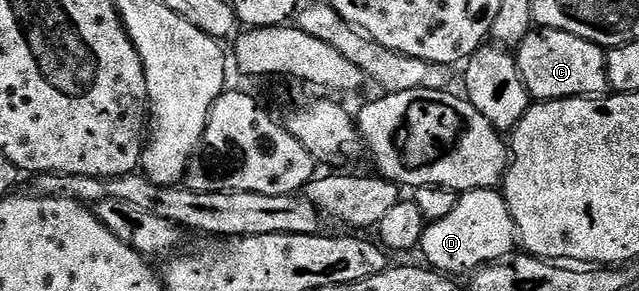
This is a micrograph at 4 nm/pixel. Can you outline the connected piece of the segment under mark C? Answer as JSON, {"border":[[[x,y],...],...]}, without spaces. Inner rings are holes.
{"border":[[[536,27],[522,39],[514,56],[524,85],[536,101],[558,103],[567,97],[594,97],[609,92],[605,50],[578,35]]]}

